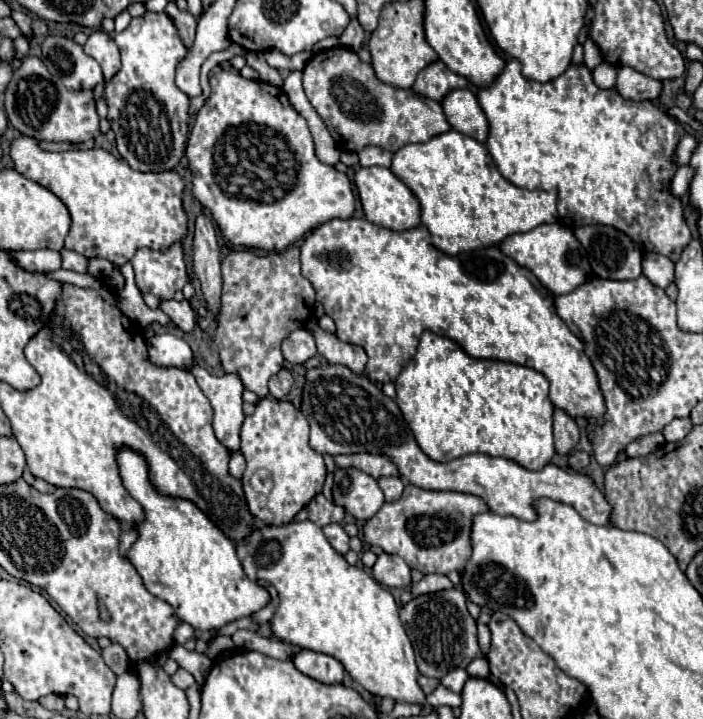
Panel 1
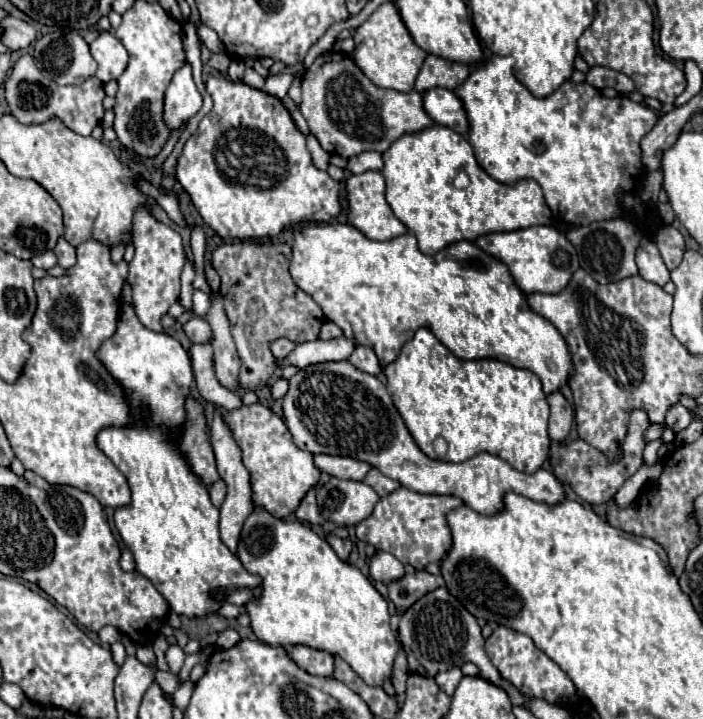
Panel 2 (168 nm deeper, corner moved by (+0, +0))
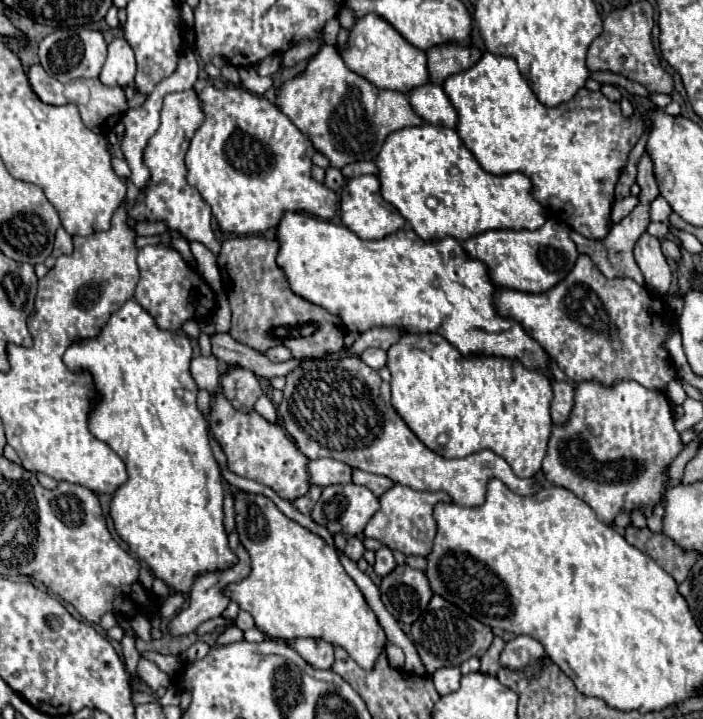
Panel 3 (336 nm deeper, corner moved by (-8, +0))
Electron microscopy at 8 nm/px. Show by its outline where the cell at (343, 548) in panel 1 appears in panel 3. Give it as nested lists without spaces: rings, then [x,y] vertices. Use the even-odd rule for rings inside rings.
[[[348,537],[348,545],[346,545],[344,553],[346,553],[348,559],[358,561],[358,559],[364,555],[364,545],[362,545],[362,541],[360,541],[358,537]]]

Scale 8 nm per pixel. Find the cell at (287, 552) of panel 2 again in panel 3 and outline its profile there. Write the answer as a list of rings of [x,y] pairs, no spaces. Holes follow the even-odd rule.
[[[236,491],[234,493],[234,519],[236,519],[236,533],[240,537],[240,543],[250,553],[252,571],[248,579],[226,585],[222,593],[228,595],[232,601],[236,601],[240,609],[256,617],[254,619],[256,627],[260,627],[268,637],[276,637],[284,641],[292,641],[298,637],[324,639],[324,641],[330,641],[332,645],[346,649],[348,655],[362,669],[372,669],[378,653],[382,653],[386,645],[386,635],[382,633],[382,627],[374,611],[366,605],[362,591],[352,581],[352,577],[344,571],[340,559],[336,557],[336,549],[328,545],[320,535],[288,519],[274,505],[272,499],[262,497],[262,495]]]

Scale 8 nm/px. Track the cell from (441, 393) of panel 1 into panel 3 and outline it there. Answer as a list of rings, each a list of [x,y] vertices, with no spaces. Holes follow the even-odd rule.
[[[438,333],[404,335],[388,349],[388,369],[392,373],[392,407],[428,449],[442,457],[466,457],[470,453],[490,449],[504,457],[520,479],[534,477],[540,471],[552,427],[552,387],[546,375],[526,369],[516,359],[510,361],[494,355],[464,357]]]

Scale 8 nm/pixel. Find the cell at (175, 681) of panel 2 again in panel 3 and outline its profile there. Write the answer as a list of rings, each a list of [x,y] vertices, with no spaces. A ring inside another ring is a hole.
[[[140,659],[136,665],[136,675],[144,681],[146,687],[150,687],[152,691],[156,691],[158,687],[170,687],[172,685],[172,677],[168,677],[166,673],[162,673],[152,661],[148,659]]]

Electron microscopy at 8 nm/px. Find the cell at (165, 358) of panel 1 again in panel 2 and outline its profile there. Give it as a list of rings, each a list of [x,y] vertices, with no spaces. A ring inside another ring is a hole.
[[[122,305],[118,331],[114,333],[114,337],[110,337],[110,341],[106,341],[106,345],[102,345],[102,349],[98,349],[98,359],[106,365],[114,379],[122,381],[126,393],[132,399],[134,413],[150,413],[150,419],[146,419],[146,423],[138,423],[136,427],[108,427],[102,429],[96,439],[98,447],[126,477],[132,491],[132,503],[128,507],[116,509],[114,513],[116,529],[134,555],[136,571],[152,581],[156,591],[168,601],[174,613],[186,617],[206,617],[210,613],[216,613],[226,601],[226,595],[216,595],[218,591],[258,587],[262,579],[258,575],[246,573],[240,559],[222,543],[218,531],[218,509],[212,505],[206,485],[190,471],[186,459],[178,453],[172,441],[176,427],[180,427],[184,421],[184,399],[190,393],[190,385],[194,379],[190,355],[184,351],[178,339],[146,329],[138,321],[132,305]]]

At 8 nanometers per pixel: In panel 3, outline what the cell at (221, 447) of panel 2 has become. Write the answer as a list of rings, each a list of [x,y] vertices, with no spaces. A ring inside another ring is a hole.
[[[232,531],[230,535],[230,549],[234,551],[234,555],[238,557],[238,563],[232,565],[232,569],[224,569],[224,571],[210,571],[210,573],[202,573],[196,577],[192,589],[190,589],[190,605],[186,609],[182,609],[180,613],[176,613],[170,623],[166,625],[166,633],[170,637],[182,637],[182,635],[190,635],[200,623],[208,621],[208,619],[214,619],[214,617],[220,617],[220,613],[228,607],[230,599],[222,595],[222,589],[228,585],[228,583],[234,583],[234,581],[240,581],[242,577],[246,577],[246,573],[250,573],[250,557],[246,553],[246,549],[242,547],[242,543],[238,541],[238,535],[236,531]]]

